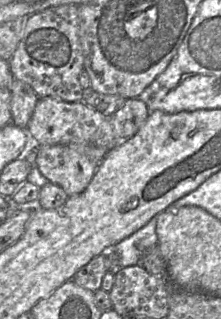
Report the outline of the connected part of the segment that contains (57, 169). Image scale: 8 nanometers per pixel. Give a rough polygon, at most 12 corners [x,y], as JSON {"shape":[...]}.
{"shape":[[40,145],[36,165],[68,197],[99,164],[83,145]]}

